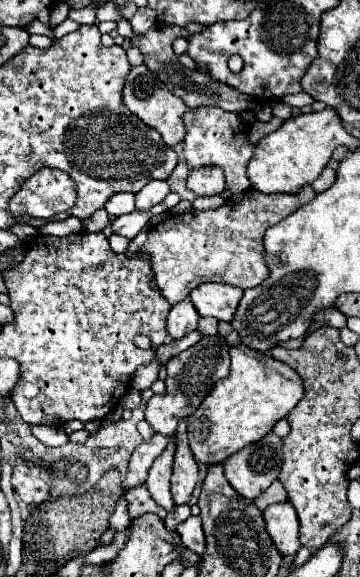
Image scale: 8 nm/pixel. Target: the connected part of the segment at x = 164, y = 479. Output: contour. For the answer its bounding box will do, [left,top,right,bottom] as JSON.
[145,437,175,511]

